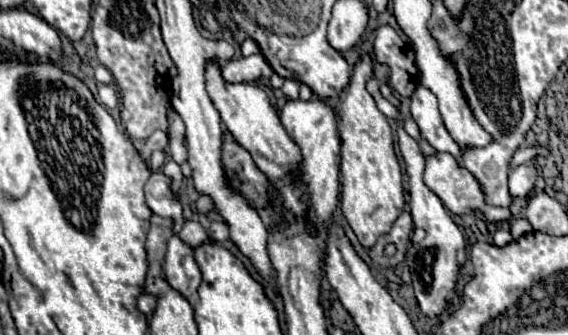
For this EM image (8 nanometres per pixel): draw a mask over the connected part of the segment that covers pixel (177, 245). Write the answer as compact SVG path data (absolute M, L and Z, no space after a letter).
M179 236L169 238L169 248L163 264L165 280L183 298L191 300L201 284L201 272L193 260L193 248L179 240Z

